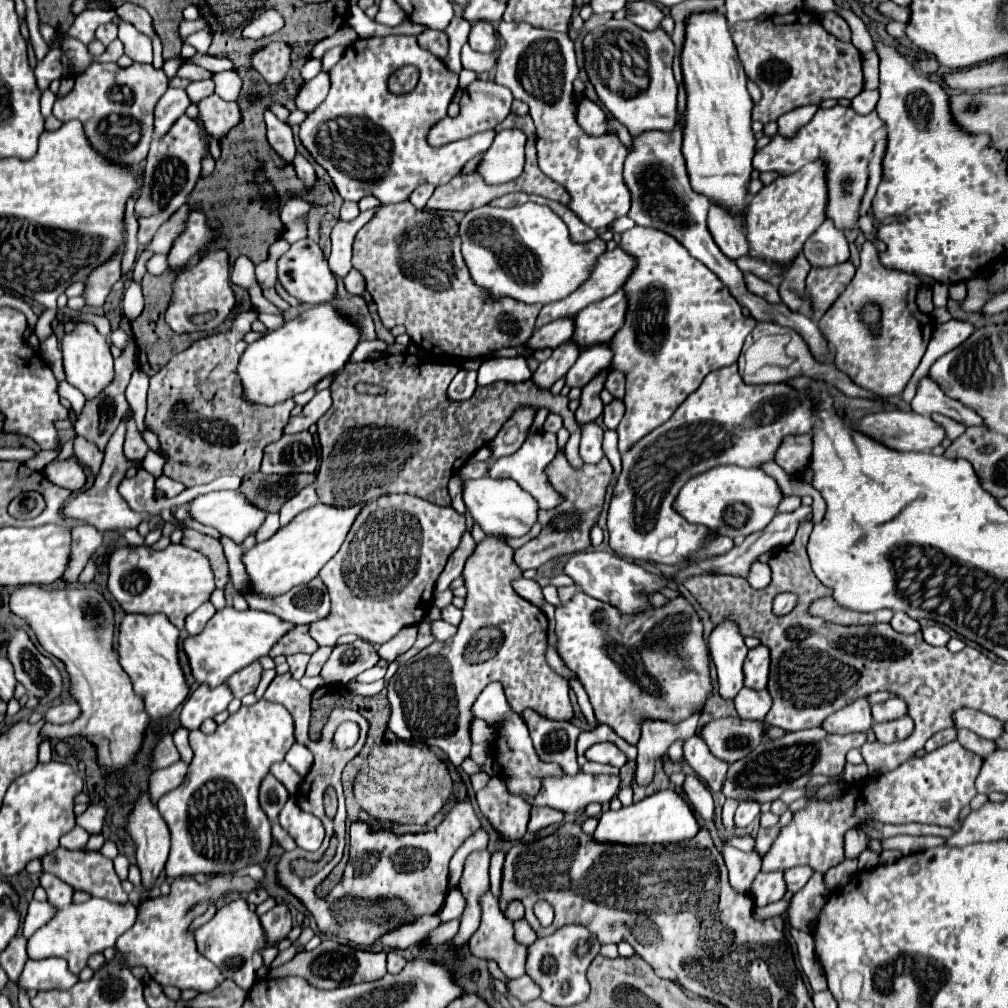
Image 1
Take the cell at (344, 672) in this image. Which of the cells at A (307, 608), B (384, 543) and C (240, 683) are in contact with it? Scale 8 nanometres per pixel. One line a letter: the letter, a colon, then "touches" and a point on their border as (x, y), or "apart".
A: apart
B: touches (367, 641)
C: apart

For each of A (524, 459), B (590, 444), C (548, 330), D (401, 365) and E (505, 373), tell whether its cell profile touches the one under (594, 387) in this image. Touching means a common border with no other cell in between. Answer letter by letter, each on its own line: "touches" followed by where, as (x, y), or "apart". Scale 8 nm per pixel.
A: apart
B: touches (587, 423)
C: apart
D: touches (575, 419)
E: apart

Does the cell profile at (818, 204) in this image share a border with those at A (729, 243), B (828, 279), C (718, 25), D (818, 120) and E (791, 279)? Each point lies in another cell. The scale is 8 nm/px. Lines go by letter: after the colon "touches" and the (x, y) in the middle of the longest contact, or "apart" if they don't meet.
A: touches (745, 234)
B: apart
C: touches (746, 206)
D: touches (826, 179)
E: touches (795, 257)

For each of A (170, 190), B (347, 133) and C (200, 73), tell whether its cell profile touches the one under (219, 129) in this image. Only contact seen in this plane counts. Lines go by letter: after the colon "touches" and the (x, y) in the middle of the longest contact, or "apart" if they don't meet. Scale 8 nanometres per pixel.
A: touches (203, 126)
B: apart
C: apart

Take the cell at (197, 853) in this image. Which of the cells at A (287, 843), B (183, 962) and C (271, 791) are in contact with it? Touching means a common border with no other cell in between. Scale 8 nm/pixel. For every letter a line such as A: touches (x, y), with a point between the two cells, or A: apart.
A: touches (271, 832)
B: touches (183, 875)
C: touches (258, 799)

